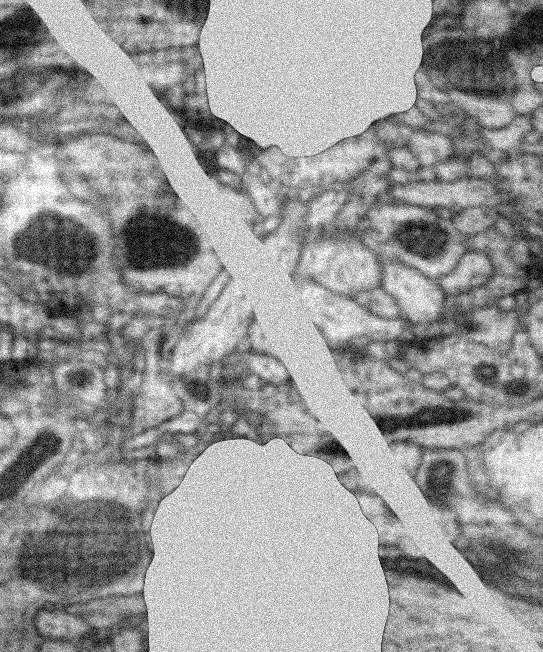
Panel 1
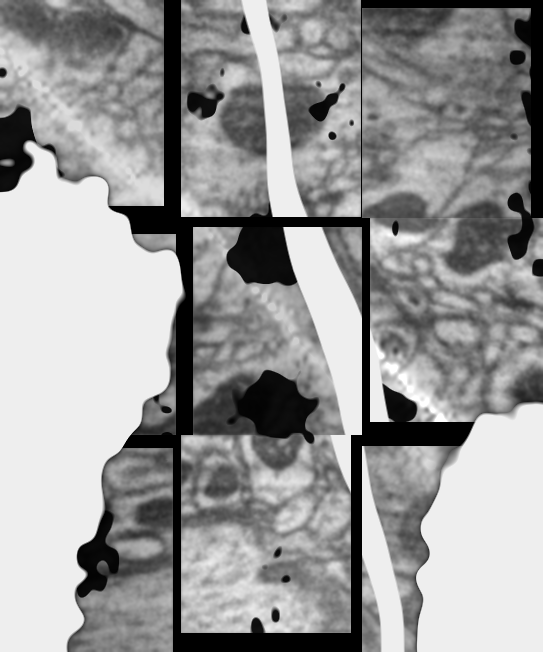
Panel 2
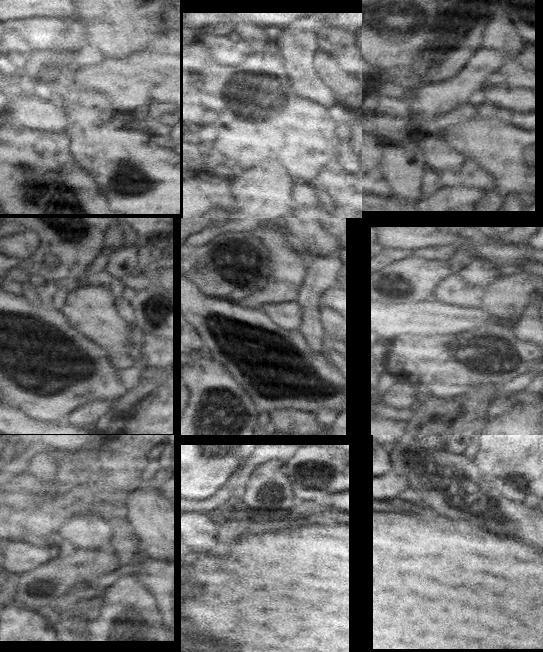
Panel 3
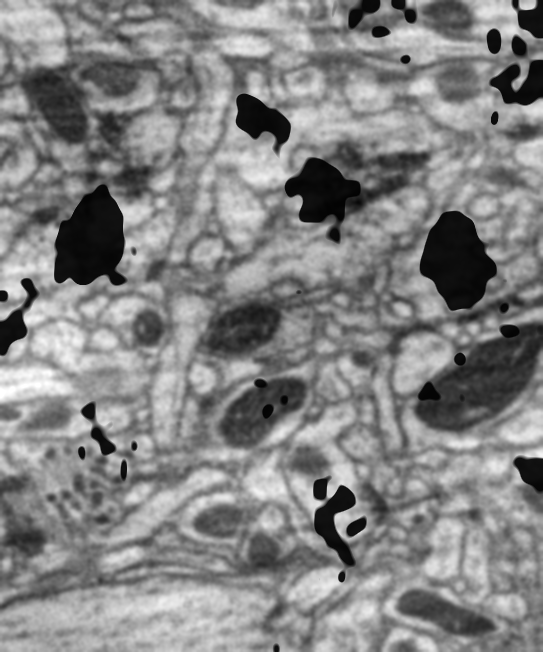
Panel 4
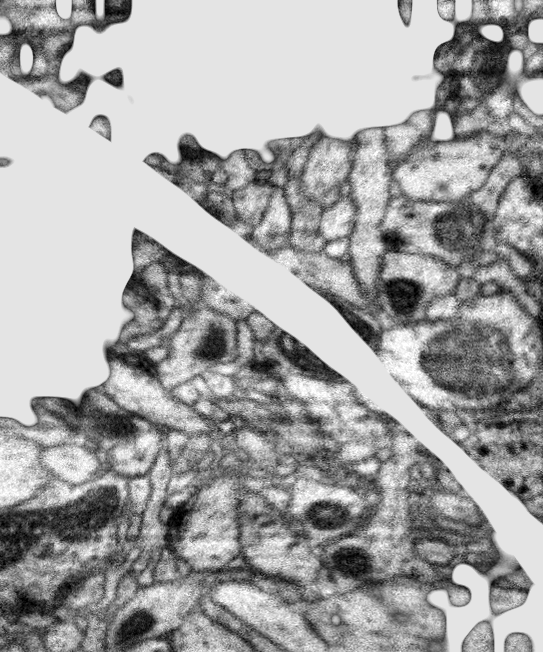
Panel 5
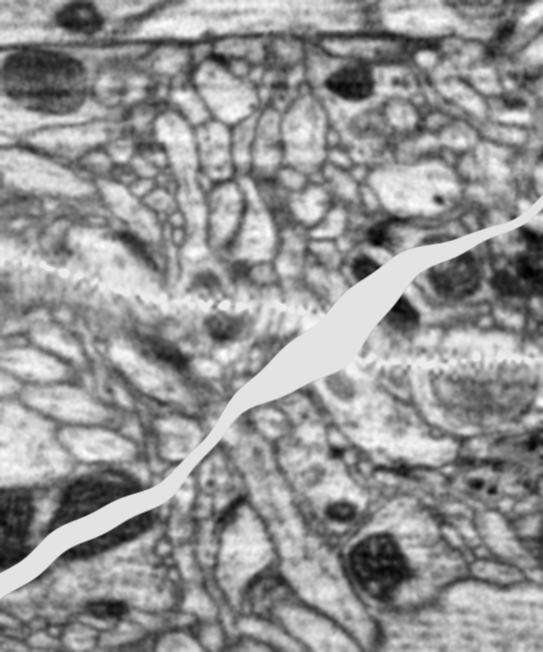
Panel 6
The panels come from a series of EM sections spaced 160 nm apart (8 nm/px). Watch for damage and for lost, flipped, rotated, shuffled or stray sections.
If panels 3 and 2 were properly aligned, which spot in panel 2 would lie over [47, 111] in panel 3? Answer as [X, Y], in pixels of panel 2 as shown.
[480, 170]

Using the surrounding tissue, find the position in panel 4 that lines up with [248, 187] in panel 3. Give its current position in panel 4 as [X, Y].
[262, 231]

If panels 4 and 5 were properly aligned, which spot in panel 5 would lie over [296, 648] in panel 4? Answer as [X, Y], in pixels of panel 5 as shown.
[261, 651]

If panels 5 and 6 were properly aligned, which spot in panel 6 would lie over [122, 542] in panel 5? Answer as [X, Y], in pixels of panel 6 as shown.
[154, 544]

